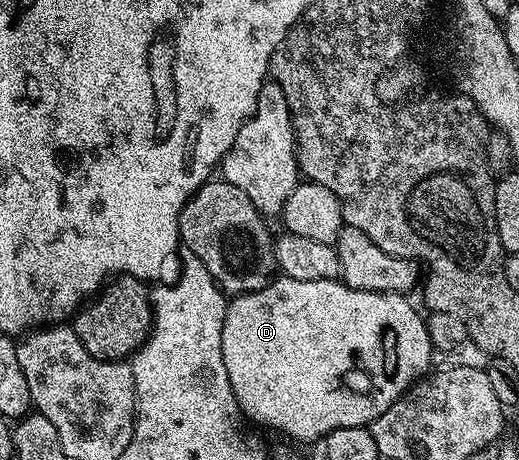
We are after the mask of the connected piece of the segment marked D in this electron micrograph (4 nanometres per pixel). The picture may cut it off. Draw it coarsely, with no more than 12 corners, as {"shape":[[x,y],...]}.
{"shape":[[280,275],[228,303],[238,411],[369,426],[433,357],[406,295]]}

